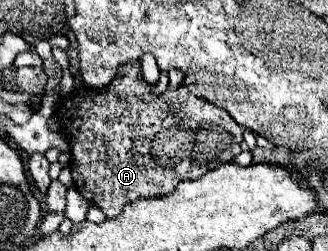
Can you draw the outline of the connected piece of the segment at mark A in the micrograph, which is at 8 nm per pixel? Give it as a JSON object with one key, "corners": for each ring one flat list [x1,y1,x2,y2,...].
{"corners":[[138,63,120,65,114,81,108,87,80,87,72,97,64,97,60,101,64,127,72,119,84,121,78,127,78,133,70,137,70,171,74,187,84,199,102,209,106,217,118,217,124,205,128,205,130,201,166,195,174,189,174,183,198,179,206,171,212,171,218,165,232,161,232,157,236,155,236,151,232,151,230,145,220,141,220,135,230,135,226,129,234,127,232,117,226,111,206,103,204,99,194,97,190,91,186,91,186,87,166,89,162,95,152,95,150,85,144,83,138,69]]}

